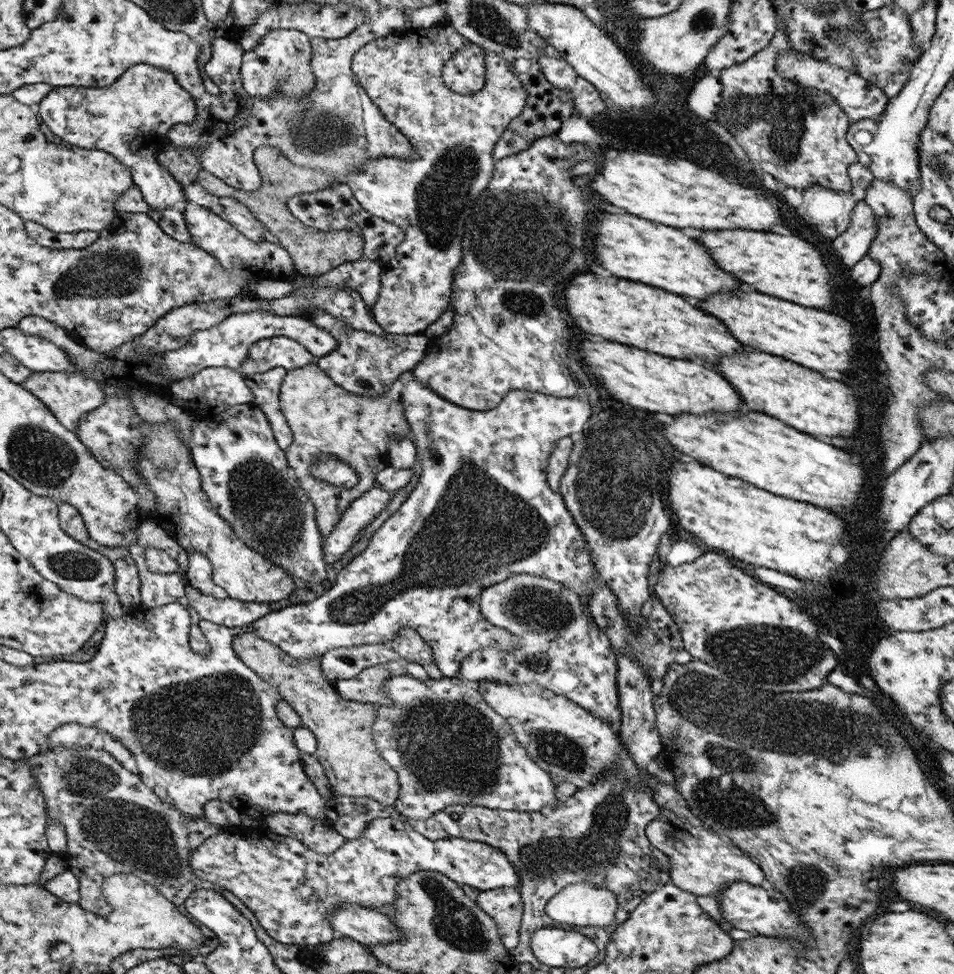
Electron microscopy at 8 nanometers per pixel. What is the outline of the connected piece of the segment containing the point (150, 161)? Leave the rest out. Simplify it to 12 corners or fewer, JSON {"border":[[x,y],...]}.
{"border":[[160,67],[53,87],[37,107],[68,145],[107,151],[156,210],[188,206],[159,162],[194,95]]}

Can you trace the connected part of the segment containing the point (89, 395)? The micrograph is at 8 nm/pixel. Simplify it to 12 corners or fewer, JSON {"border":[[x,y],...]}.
{"border":[[36,372],[24,385],[74,433],[103,405],[101,384],[76,372]]}

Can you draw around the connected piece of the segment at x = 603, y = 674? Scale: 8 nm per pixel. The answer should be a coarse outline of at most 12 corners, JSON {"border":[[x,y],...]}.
{"border":[[522,573],[487,586],[521,648],[475,650],[464,678],[538,684],[623,717],[615,647],[575,590]]}

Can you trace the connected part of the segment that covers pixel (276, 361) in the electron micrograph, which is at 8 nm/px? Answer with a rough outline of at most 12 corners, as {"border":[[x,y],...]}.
{"border":[[284,336],[250,348],[238,371],[244,376],[315,361],[303,344]]}

